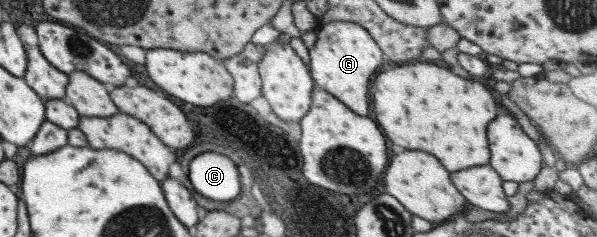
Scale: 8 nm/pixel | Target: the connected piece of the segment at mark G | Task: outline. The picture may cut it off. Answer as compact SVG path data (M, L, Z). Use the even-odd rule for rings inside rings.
M330 22L314 27L316 40L307 49L309 74L313 82L326 93L341 101L356 115L368 115L368 85L384 56L372 36L354 22Z

